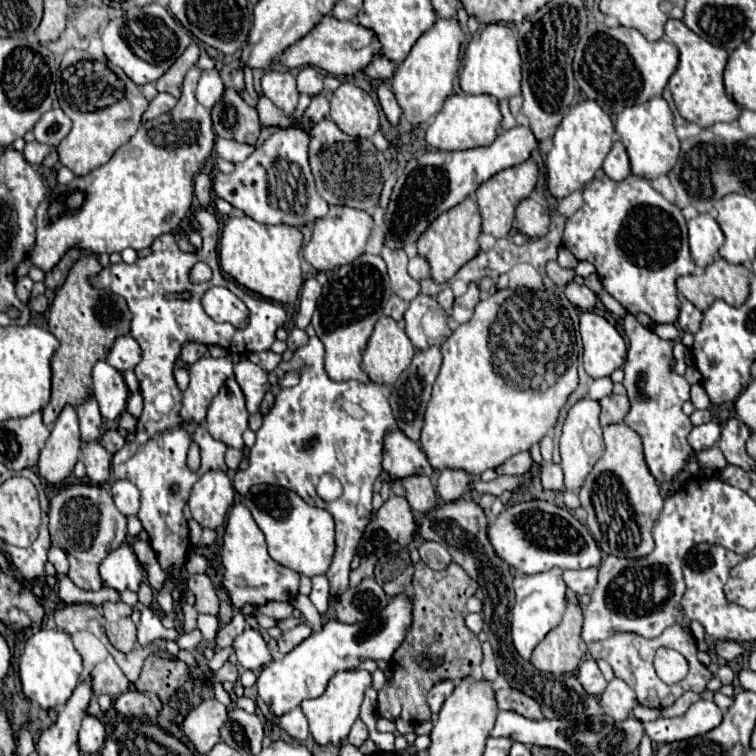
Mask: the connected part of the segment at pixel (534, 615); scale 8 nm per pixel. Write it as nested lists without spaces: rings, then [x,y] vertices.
[[[552,569],[536,575],[516,575],[514,591],[516,591],[516,605],[512,609],[512,641],[518,655],[530,659],[534,647],[562,619],[566,607],[566,587],[562,581],[562,569]]]

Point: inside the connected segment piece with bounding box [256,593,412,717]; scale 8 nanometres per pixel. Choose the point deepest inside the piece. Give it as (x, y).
(303, 673)

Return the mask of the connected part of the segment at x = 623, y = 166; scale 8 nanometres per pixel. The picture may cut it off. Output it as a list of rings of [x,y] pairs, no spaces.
[[[616,141],[612,145],[602,169],[610,179],[626,179],[630,175],[630,159],[622,141]]]

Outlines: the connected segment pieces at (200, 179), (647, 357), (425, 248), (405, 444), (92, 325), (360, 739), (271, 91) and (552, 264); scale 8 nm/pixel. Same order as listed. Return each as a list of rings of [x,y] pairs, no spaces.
[[[206,165],[202,171],[200,171],[200,175],[196,177],[196,191],[194,191],[194,195],[196,195],[196,199],[198,199],[198,205],[200,207],[208,207],[210,205],[210,195],[212,195],[212,175],[210,175],[210,165]]]
[[[634,313],[624,315],[624,333],[630,341],[628,357],[622,367],[622,383],[630,399],[630,411],[624,417],[624,423],[642,437],[644,457],[650,473],[656,477],[658,483],[664,483],[686,467],[688,455],[694,455],[686,441],[688,433],[692,431],[692,423],[690,417],[682,413],[682,403],[690,399],[690,383],[672,371],[674,341],[664,341],[654,331],[642,327]]]
[[[468,197],[464,203],[460,203],[460,207],[454,207],[452,211],[440,215],[436,223],[432,223],[432,227],[428,227],[428,231],[418,239],[418,253],[428,259],[430,275],[436,283],[446,283],[448,279],[452,279],[462,265],[478,255],[480,225],[482,221],[478,213],[478,203]]]
[[[388,431],[384,435],[384,461],[382,467],[388,471],[390,479],[404,479],[408,475],[428,475],[436,477],[438,471],[430,465],[426,453],[418,449],[404,433]]]
[[[82,255],[70,269],[64,285],[56,291],[56,297],[48,309],[48,325],[50,333],[58,339],[60,347],[54,351],[50,367],[52,367],[52,397],[46,409],[42,409],[44,423],[48,427],[54,425],[56,415],[60,415],[64,405],[74,405],[88,395],[88,387],[92,385],[92,367],[96,361],[102,361],[112,347],[112,339],[116,335],[130,333],[130,311],[126,301],[110,291],[102,291],[90,285],[88,275],[94,275],[102,269],[94,255]]]
[[[356,719],[356,723],[354,723],[354,725],[352,725],[352,729],[350,729],[348,741],[350,741],[352,745],[360,747],[366,739],[368,739],[368,729],[366,729],[366,725],[364,725],[364,721],[362,721],[362,719]]]
[[[266,71],[262,77],[262,91],[272,103],[276,103],[276,107],[280,107],[282,111],[288,111],[288,115],[294,113],[298,105],[298,91],[296,91],[296,79],[292,73]]]
[[[548,261],[548,263],[546,263],[546,275],[548,275],[554,283],[558,283],[558,285],[566,285],[568,281],[572,281],[574,271],[572,271],[572,269],[562,269],[556,261]]]

